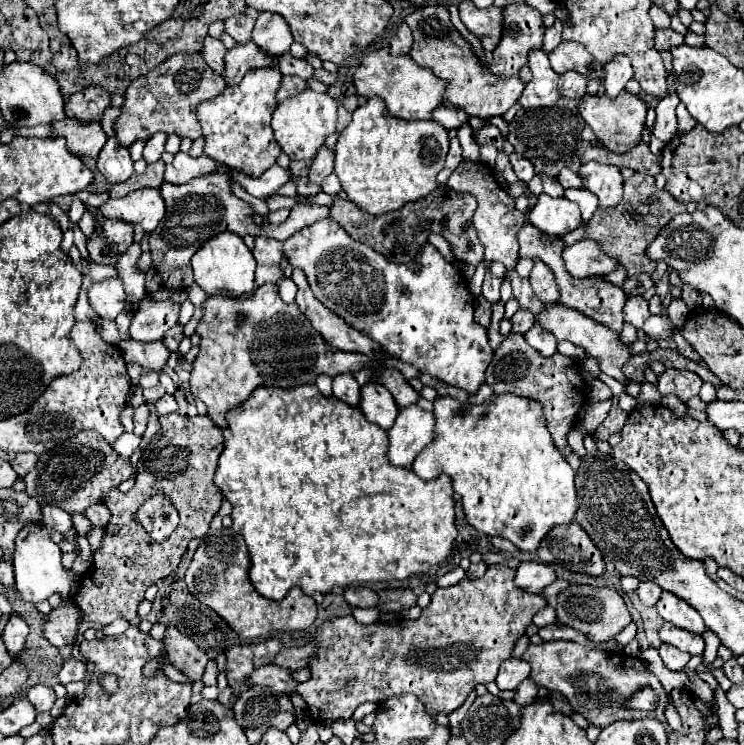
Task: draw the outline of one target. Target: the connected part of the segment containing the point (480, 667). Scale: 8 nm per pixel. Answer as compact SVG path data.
M489 565L481 579L463 579L453 587L437 589L431 595L429 607L421 611L419 619L403 619L393 623L371 623L361 625L353 615L325 621L313 641L321 647L311 659L311 679L299 683L295 689L309 707L309 717L315 721L349 719L361 703L385 703L391 695L413 693L427 707L427 711L451 713L473 691L477 683L491 683L499 671L499 663L511 657L515 641L525 635L533 615L547 607L549 601L541 593L527 593L515 585L515 569L503 565Z

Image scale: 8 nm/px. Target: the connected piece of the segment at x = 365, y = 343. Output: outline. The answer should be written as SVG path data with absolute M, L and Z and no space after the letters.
M293 269L291 279L297 283L299 289L295 303L311 319L315 331L319 331L331 347L339 347L341 351L359 351L365 355L373 355L375 351L381 351L379 345L371 343L371 339L367 339L365 335L359 335L359 331L349 327L343 319L339 319L339 315L335 315L315 299L315 295L309 289L307 277L301 269Z

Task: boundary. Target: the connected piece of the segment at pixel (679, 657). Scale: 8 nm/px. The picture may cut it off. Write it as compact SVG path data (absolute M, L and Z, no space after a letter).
M661 643L659 655L661 655L665 667L669 667L669 669L673 669L673 671L685 669L685 665L687 665L687 661L689 661L689 655L687 655L687 653L679 651L677 647L673 647L673 645L669 645L669 643Z

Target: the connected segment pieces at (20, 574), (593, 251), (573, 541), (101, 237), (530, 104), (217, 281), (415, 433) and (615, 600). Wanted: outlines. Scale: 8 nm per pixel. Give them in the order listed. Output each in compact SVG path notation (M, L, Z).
M29 523L27 527L23 527L23 531L17 535L15 557L13 557L15 581L17 581L15 587L21 593L23 601L37 605L41 601L47 601L55 593L61 595L61 599L75 597L75 593L81 587L81 579L73 569L63 567L61 557L63 557L63 553L59 549L59 545L49 539L49 533L41 523Z
M583 239L583 241L577 241L577 243L571 245L571 247L565 247L565 251L563 251L563 261L565 261L567 271L571 271L571 275L575 275L575 277L609 275L609 273L613 273L613 271L619 267L619 261L613 259L613 257L609 257L609 255L601 249L601 243L597 243L595 239Z
M579 523L555 525L539 543L537 555L543 563L557 563L563 569L587 575L603 575L605 563L599 549Z
M87 207L87 211L97 217L97 229L91 239L87 239L91 261L99 265L115 265L133 243L133 225L121 219L107 219L97 207Z
M541 47L529 51L529 67L533 71L533 77L527 83L523 95L519 97L519 103L525 109L551 107L561 97L559 91L557 91L559 75L551 69L549 57Z
M219 233L203 243L203 247L193 255L191 267L195 273L195 283L207 293L207 295L229 295L229 297L241 297L255 287L255 259L249 251L249 247L243 243L243 239L235 233Z
M417 405L399 409L393 427L387 431L389 461L399 467L409 467L415 455L431 441L433 425L431 411L423 411Z
M571 585L569 589L557 595L557 619L563 625L569 625L585 633L595 643L613 639L625 625L629 625L631 615L623 597L609 587L589 587L589 585Z

